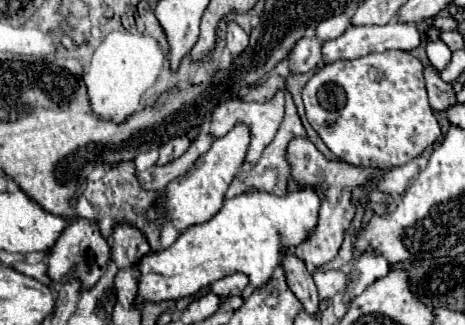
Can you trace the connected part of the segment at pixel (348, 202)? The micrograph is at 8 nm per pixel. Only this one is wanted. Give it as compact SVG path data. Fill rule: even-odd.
M296 136L296 140L290 140L286 160L290 164L290 178L298 188L316 188L322 194L322 204L320 204L320 216L316 222L316 228L312 230L312 236L300 244L300 248L294 248L294 254L302 258L306 264L312 266L322 266L338 256L338 250L344 240L344 232L350 226L354 214L356 214L356 204L352 200L354 192L366 184L370 184L374 178L380 178L378 168L366 168L366 166L352 166L342 160L328 160L306 136Z

